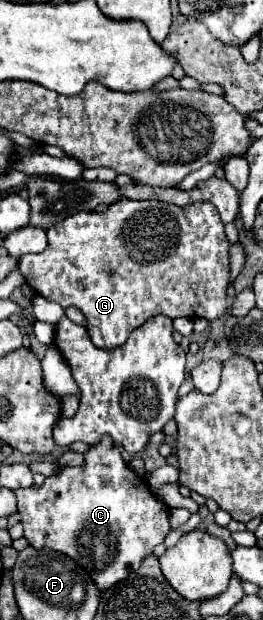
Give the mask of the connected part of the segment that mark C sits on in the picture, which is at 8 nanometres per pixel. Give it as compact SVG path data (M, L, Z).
M102 438L102 442L90 446L84 458L86 468L66 466L60 468L56 474L48 476L42 488L30 486L16 490L18 514L24 526L24 538L34 548L52 548L70 556L90 574L98 590L108 590L116 582L124 580L130 572L138 570L142 558L164 542L170 532L168 508L150 492L148 484L130 470L112 438Z

